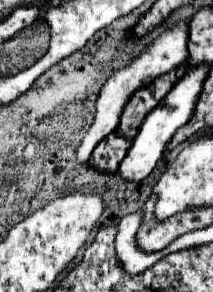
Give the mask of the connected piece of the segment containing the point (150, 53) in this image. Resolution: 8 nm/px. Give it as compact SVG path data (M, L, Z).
M182 24L182 26L176 26L172 30L166 30L164 34L160 34L154 44L150 48L146 48L138 58L134 58L128 66L124 66L122 70L114 72L106 84L102 86L100 90L100 96L96 100L96 114L94 114L94 122L90 126L90 130L86 132L84 140L80 142L80 146L76 148L76 160L78 162L84 162L90 158L92 150L98 146L98 142L102 138L106 138L112 130L116 130L118 122L120 122L120 116L122 116L122 110L126 106L126 102L130 100L130 96L140 90L142 86L154 82L154 78L162 76L162 74L168 74L170 70L174 70L178 64L182 64L186 60L186 30L188 26Z

